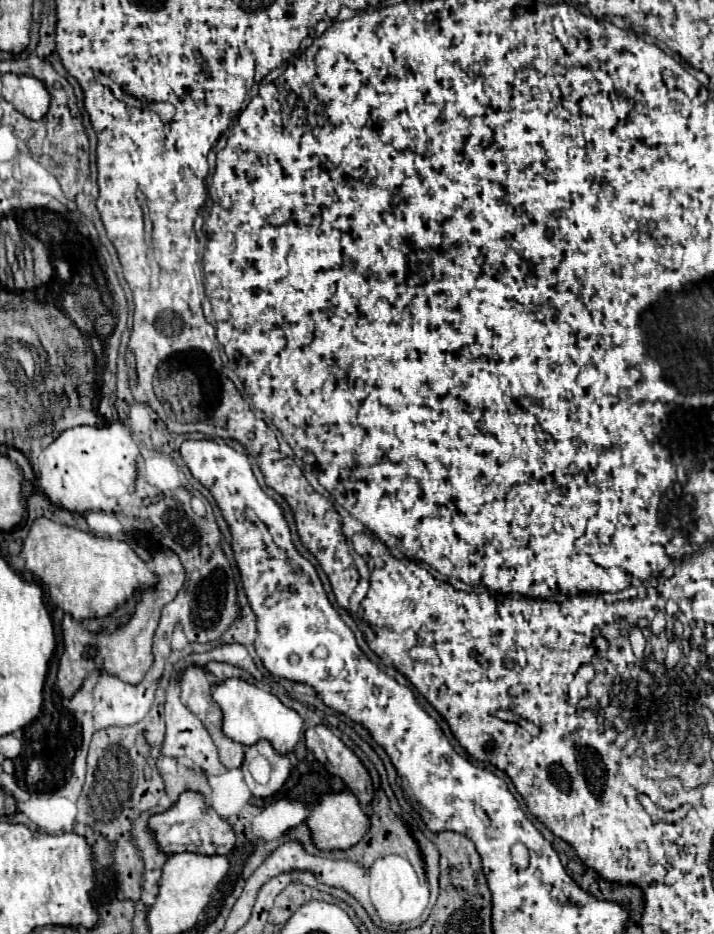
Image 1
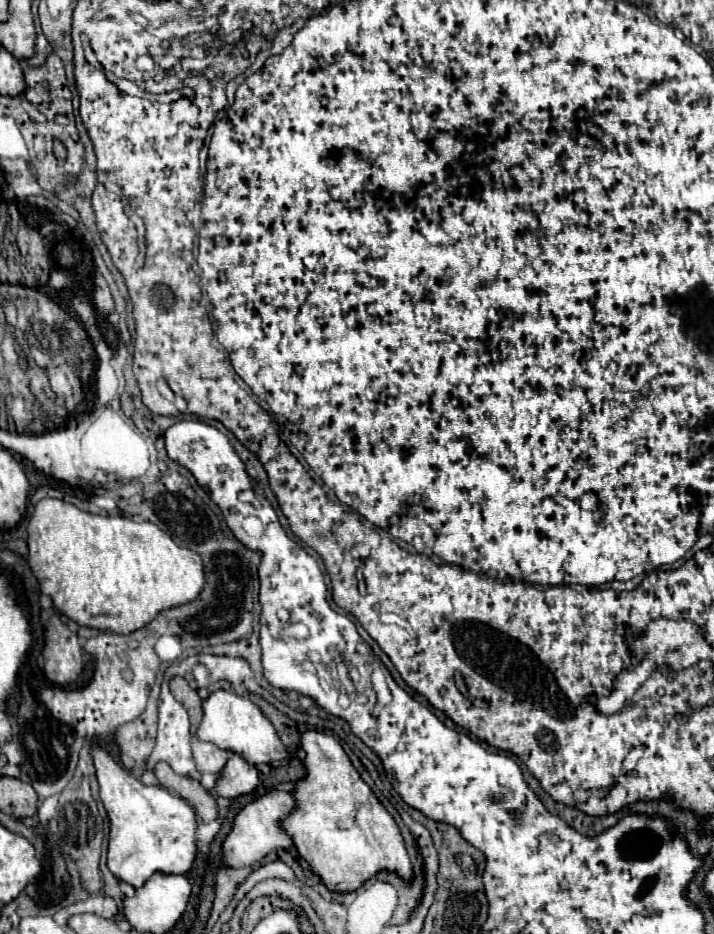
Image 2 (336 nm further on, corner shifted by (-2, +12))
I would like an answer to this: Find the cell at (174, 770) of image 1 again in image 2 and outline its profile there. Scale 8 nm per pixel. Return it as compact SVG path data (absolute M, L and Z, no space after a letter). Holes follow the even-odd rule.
M159 762L155 766L155 774L157 774L157 780L163 788L167 788L173 794L181 796L183 800L187 800L195 808L201 822L207 824L207 822L217 818L217 800L215 800L215 796L209 790L205 790L197 780L175 774L173 768L169 764L163 764L163 762ZM213 806L215 806L215 814L213 814Z

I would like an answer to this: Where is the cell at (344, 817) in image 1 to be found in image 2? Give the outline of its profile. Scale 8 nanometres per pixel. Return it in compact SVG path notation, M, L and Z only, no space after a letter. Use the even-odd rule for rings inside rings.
M271 790L259 800L247 804L233 820L233 828L227 834L223 842L223 858L225 864L231 868L241 868L241 866L253 866L255 862L263 860L269 852L279 850L279 848L291 848L293 840L283 832L281 820L287 818L295 808L295 800L291 792L279 792Z

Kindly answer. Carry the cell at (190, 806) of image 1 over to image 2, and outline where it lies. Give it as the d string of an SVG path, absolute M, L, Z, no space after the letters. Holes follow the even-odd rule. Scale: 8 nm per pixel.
M99 744L91 746L91 758L99 780L99 796L109 816L107 868L115 878L139 888L153 872L185 874L197 854L193 836L199 824L195 810L161 786L145 786Z

